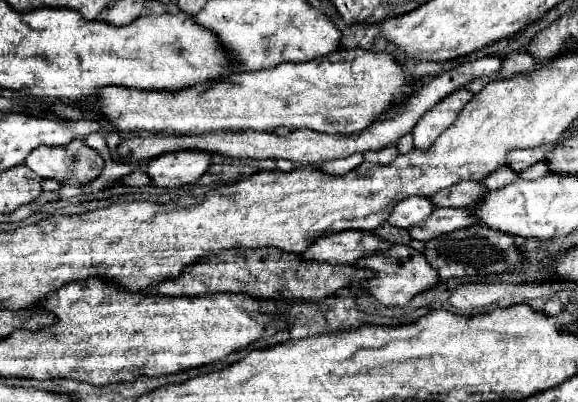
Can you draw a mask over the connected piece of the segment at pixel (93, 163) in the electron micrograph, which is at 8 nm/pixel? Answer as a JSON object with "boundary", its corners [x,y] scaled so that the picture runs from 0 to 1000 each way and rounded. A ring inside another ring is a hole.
{"boundary":[[[133,348],[119,363],[71,363],[43,393],[43,413],[74,443],[92,443],[106,458],[147,463],[178,423],[178,393],[144,348]]]}

